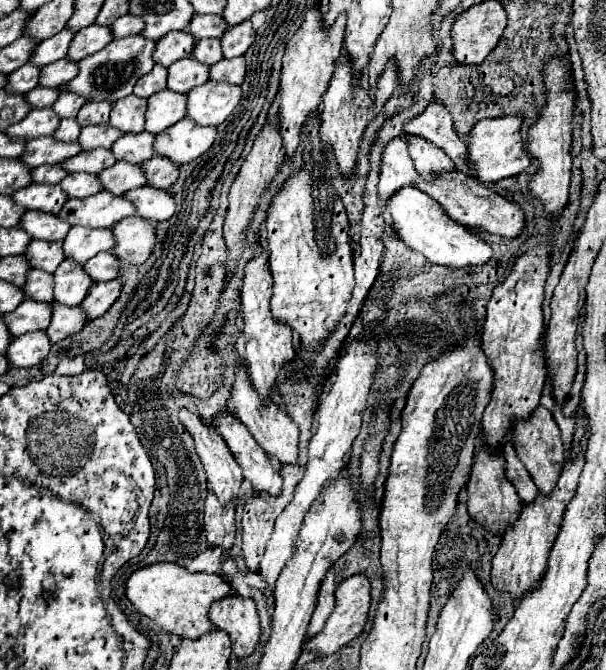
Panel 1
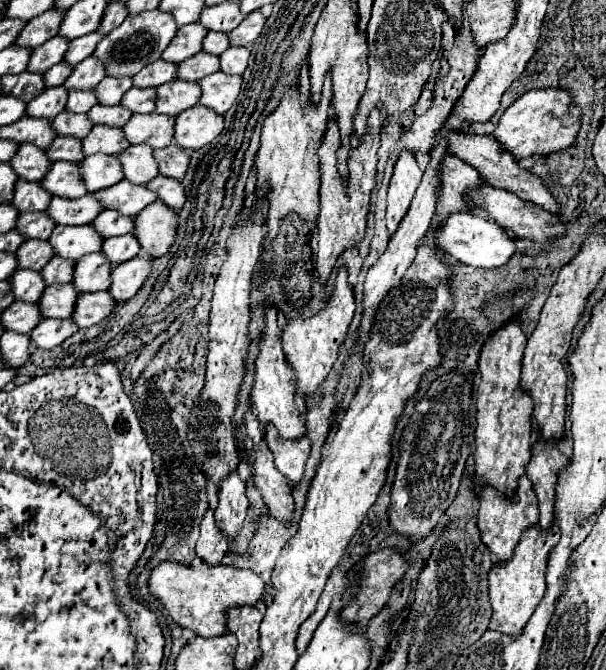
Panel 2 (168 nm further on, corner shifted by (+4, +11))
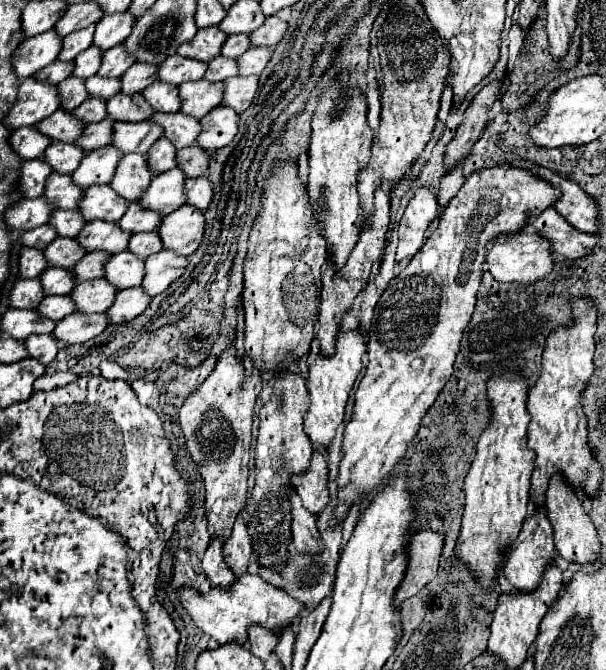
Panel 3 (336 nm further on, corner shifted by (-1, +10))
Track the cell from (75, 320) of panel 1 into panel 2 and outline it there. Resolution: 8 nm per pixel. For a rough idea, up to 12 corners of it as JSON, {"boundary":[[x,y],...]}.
{"boundary":[[107,291],[81,293],[71,321],[91,327],[113,311]]}

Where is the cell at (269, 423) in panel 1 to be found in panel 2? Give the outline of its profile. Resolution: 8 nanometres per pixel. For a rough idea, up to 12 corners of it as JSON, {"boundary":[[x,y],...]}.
{"boundary":[[273,425],[263,429],[275,467],[293,483],[303,477],[311,441],[283,439]]}

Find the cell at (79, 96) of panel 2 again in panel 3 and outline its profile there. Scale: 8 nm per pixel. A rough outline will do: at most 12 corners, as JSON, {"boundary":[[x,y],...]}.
{"boundary":[[86,78],[90,96],[112,98],[118,94],[118,78]]}

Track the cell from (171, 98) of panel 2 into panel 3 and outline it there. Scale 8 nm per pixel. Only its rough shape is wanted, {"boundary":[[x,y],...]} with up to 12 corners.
{"boundary":[[224,82],[180,86],[180,112],[202,118],[222,104]]}

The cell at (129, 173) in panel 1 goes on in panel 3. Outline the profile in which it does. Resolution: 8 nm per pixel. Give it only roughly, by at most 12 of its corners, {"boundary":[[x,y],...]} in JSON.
{"boundary":[[158,138],[148,152],[154,174],[176,168],[176,148]]}

